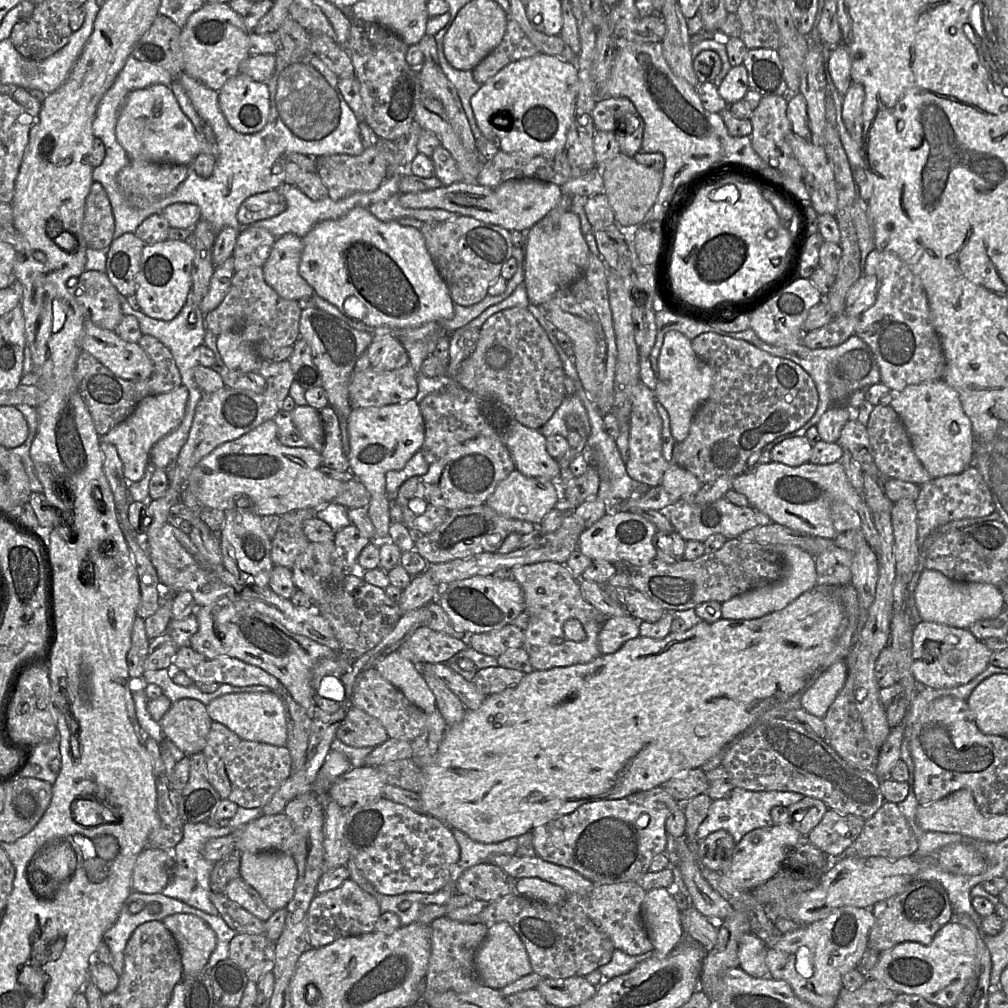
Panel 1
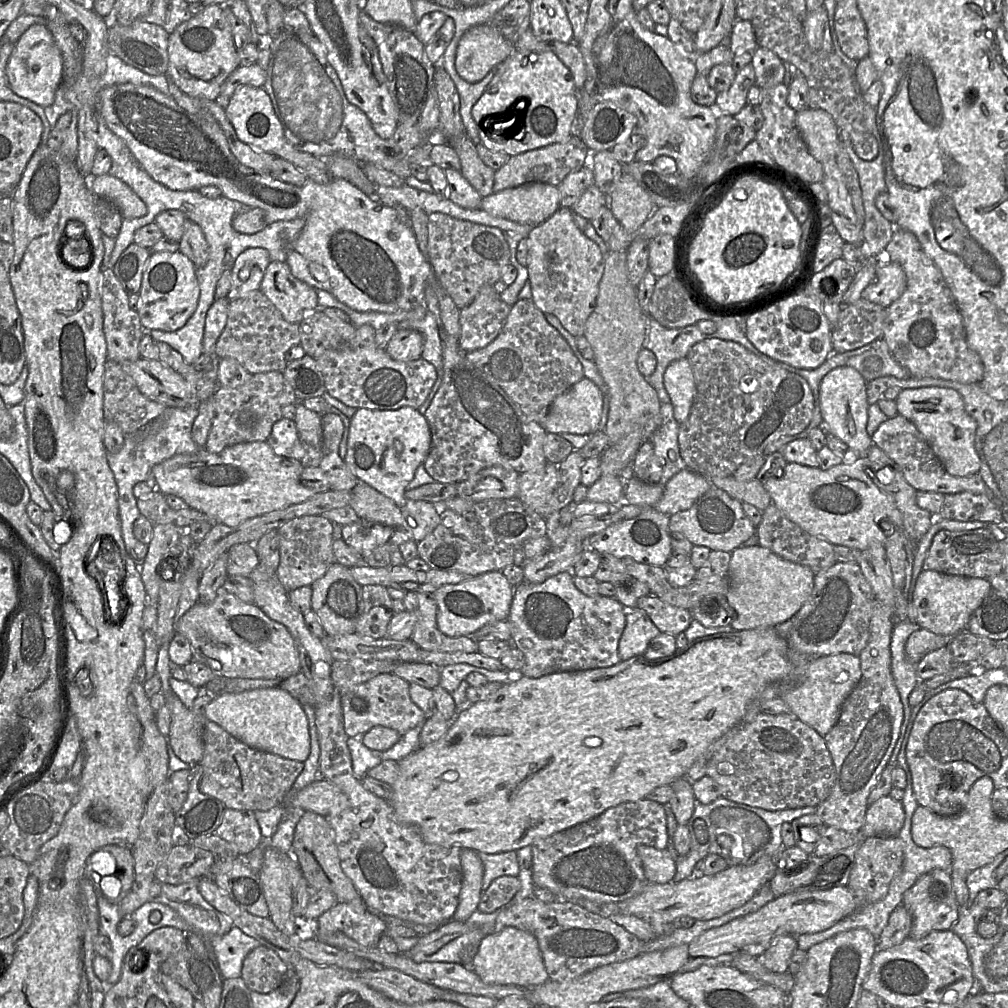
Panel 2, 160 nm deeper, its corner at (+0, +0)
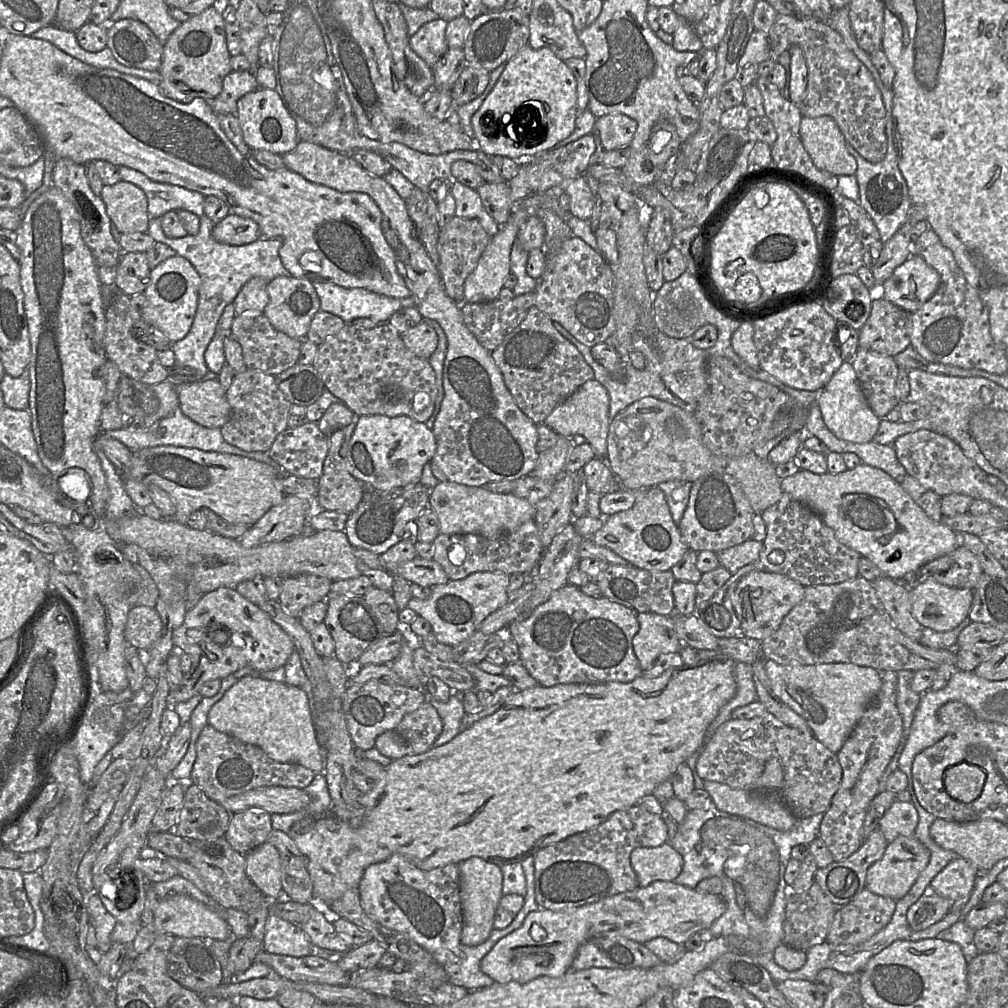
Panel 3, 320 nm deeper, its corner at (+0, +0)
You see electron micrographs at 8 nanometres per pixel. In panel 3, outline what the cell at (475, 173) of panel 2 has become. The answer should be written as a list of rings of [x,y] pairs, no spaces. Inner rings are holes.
[[[485,182],[476,189],[486,211],[501,226],[509,220],[515,207],[507,183]]]

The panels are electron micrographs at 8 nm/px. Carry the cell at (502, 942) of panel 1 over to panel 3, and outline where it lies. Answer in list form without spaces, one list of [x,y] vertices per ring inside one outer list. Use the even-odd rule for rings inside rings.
[[[654,881],[646,887],[619,893],[576,909],[530,912],[523,924],[501,938],[481,960],[481,971],[496,983],[527,983],[538,977],[557,978],[571,970],[579,947],[590,937],[617,933],[645,944],[657,937],[683,944],[696,932],[708,929],[725,911],[724,899],[674,881]]]

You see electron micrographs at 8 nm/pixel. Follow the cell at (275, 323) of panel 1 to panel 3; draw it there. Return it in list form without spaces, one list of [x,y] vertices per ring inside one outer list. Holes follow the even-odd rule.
[[[264,313],[236,316],[232,323],[230,335],[241,345],[247,369],[276,376],[298,363],[303,340],[291,338],[276,330]]]

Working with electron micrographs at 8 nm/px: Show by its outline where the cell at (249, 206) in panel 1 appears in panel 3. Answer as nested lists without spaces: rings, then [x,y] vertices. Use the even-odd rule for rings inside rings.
[[[233,213],[215,224],[212,236],[219,243],[235,246],[249,244],[261,238],[258,224],[254,220]]]

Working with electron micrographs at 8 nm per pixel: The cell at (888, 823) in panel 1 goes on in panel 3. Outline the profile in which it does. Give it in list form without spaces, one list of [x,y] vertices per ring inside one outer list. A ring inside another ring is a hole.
[[[864,888],[853,900],[838,907],[826,941],[831,945],[858,945],[881,931],[891,920],[896,901]]]

